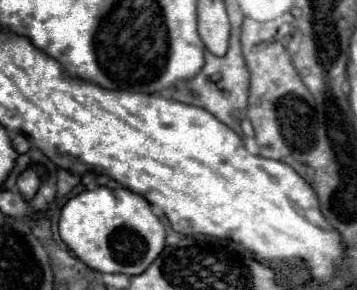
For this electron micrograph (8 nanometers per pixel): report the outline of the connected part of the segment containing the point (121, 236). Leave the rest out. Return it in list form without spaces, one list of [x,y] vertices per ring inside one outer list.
[[[126,188],[86,190],[70,198],[60,214],[60,238],[90,268],[110,274],[142,274],[162,252],[166,232],[146,198]]]

